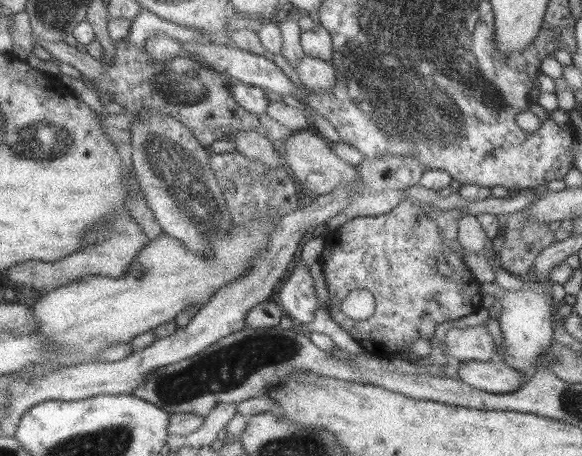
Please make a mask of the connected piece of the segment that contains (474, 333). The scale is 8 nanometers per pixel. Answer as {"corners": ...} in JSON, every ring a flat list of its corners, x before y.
{"corners":[[484,324,466,328,453,327,444,334,443,344,450,360,455,361,485,362,494,354,493,339]]}

